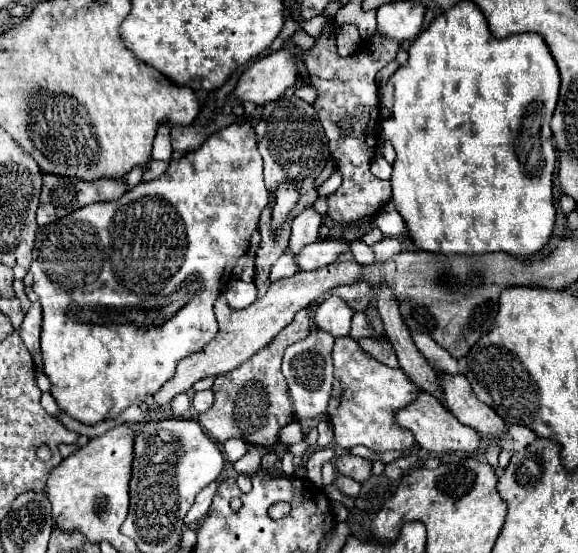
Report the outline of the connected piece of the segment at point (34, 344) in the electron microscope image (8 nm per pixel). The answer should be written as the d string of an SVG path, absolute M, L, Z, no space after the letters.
M32 303L30 311L24 317L24 323L18 329L18 335L22 337L24 345L28 347L34 363L42 365L42 353L40 353L40 329L42 329L42 307L40 303Z

